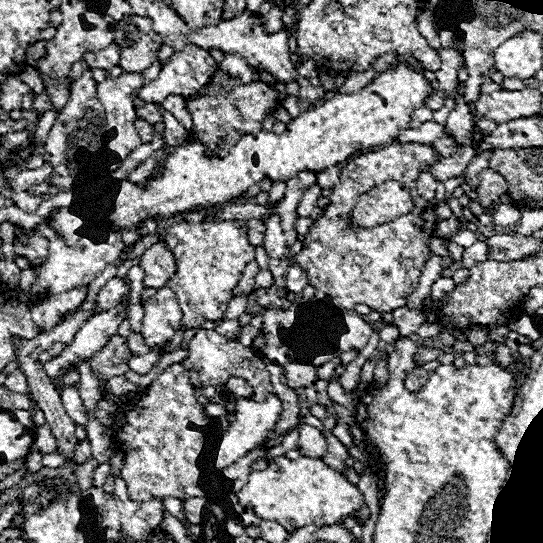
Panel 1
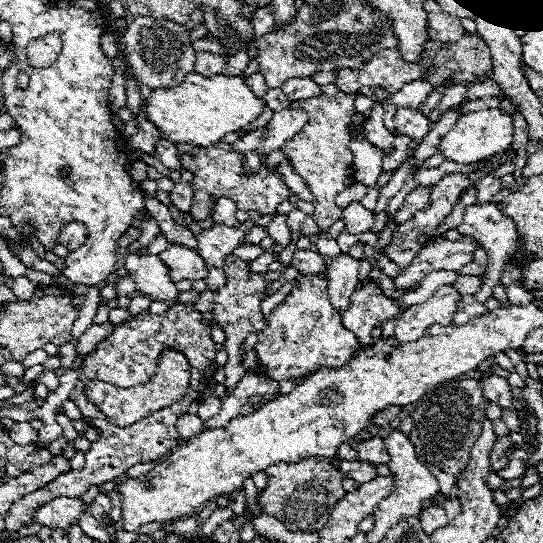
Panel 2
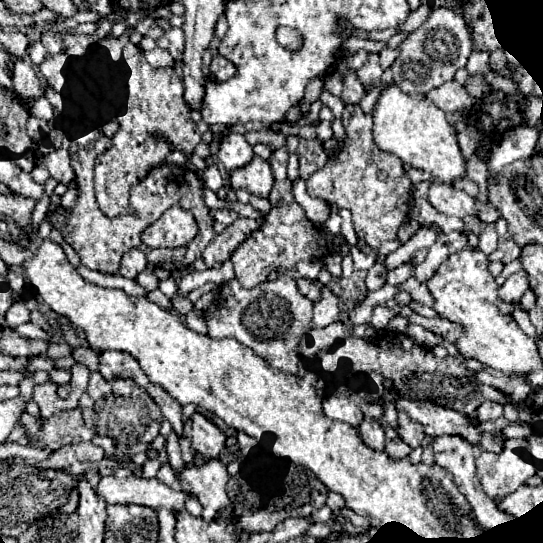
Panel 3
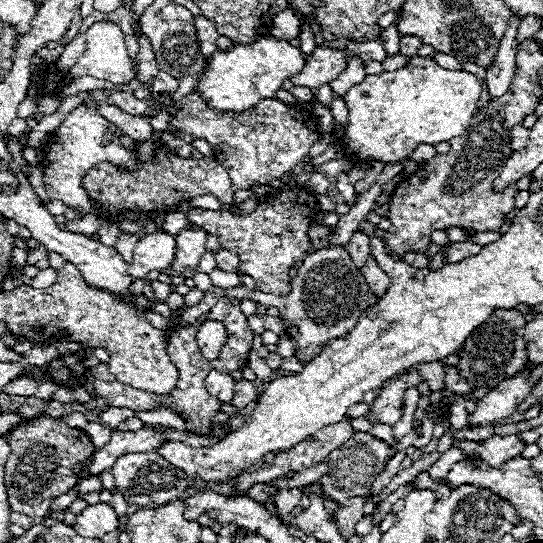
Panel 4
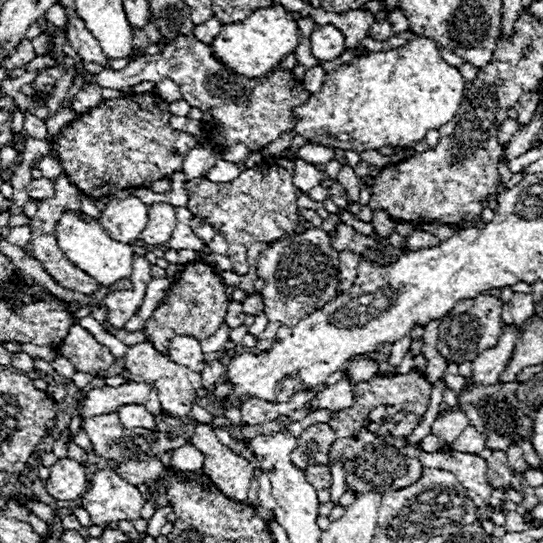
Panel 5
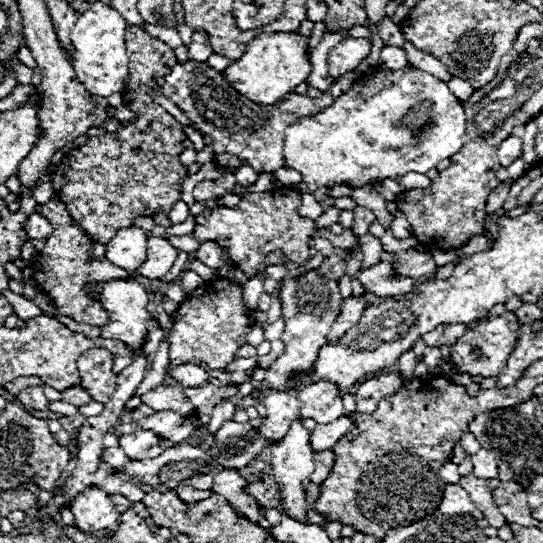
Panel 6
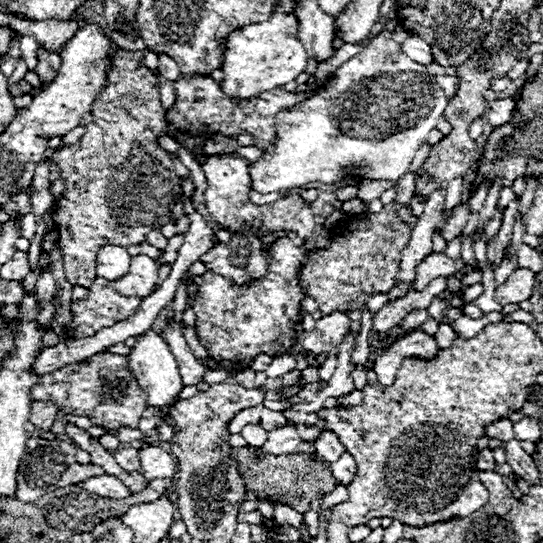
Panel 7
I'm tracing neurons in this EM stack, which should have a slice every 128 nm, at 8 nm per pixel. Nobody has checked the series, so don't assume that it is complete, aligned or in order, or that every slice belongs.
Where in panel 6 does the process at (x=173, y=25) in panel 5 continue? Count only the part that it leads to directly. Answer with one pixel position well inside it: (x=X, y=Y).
(x=157, y=8)

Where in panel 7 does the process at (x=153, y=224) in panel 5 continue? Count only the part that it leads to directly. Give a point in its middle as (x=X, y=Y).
(x=143, y=274)

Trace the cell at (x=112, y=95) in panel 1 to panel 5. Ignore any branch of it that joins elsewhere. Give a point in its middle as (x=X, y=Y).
(x=351, y=534)

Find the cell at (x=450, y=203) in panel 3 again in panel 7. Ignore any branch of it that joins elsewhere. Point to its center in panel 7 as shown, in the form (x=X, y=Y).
(x=362, y=13)

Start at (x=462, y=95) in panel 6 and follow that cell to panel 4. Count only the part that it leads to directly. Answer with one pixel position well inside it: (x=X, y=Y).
(x=446, y=60)

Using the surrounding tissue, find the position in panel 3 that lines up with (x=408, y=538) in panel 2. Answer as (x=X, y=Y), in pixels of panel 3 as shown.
(x=147, y=516)

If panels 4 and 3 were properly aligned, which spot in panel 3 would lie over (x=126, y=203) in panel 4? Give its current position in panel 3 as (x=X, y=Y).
(x=258, y=95)

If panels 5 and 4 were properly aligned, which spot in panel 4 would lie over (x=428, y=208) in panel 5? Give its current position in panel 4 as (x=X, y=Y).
(x=450, y=221)

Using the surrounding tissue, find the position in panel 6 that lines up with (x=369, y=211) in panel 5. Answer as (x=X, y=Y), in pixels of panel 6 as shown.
(x=375, y=236)

